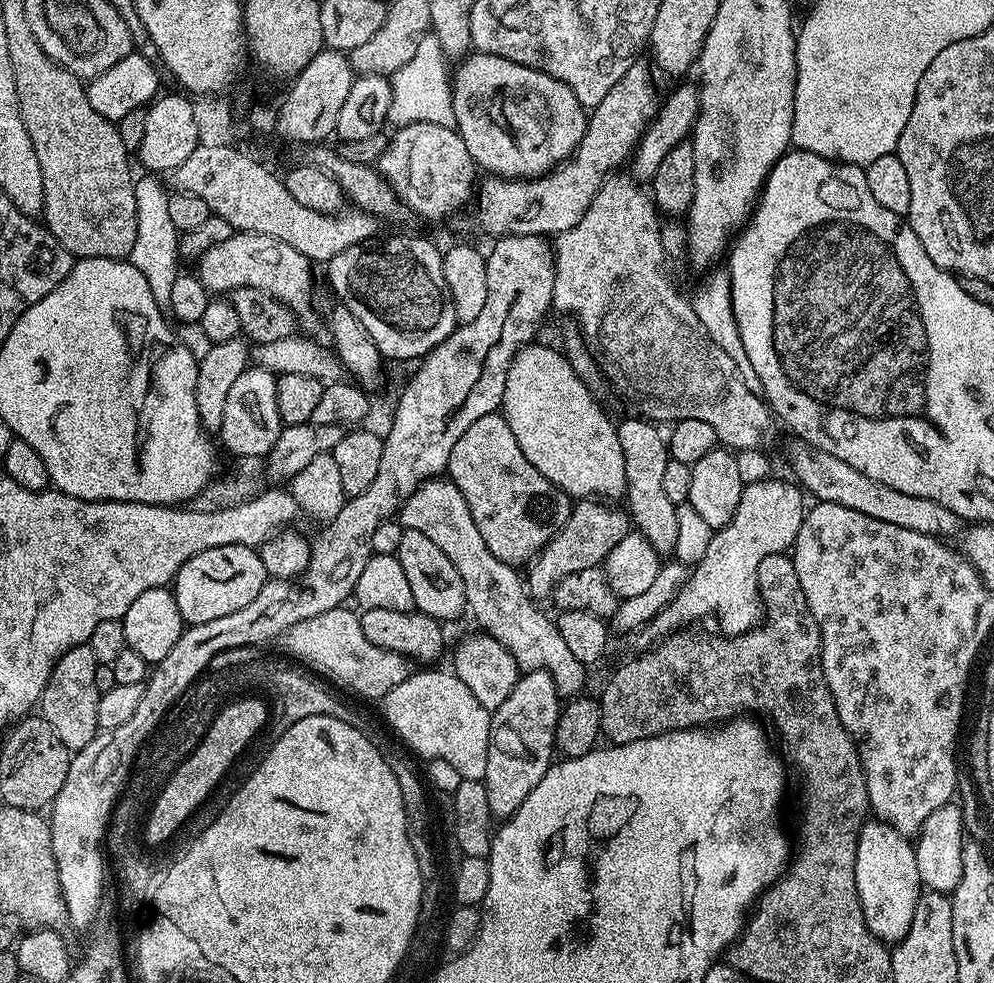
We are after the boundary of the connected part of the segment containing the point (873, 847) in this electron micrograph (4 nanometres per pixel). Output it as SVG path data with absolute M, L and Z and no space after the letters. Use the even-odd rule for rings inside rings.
M865 819L858 836L854 882L858 886L858 902L862 902L862 918L866 918L866 926L870 932L889 946L899 944L902 938L906 938L906 930L910 930L910 922L914 922L914 906L918 906L918 898L922 891L913 841L898 830L894 830L894 826L890 826L885 820Z

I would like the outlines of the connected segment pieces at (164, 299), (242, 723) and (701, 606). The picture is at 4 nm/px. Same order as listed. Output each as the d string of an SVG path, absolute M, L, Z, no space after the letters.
M144 174L141 180L139 177L132 185L130 199L136 203L134 222L138 226L138 234L134 238L134 250L130 259L134 266L138 266L138 271L146 277L146 283L150 285L150 294L154 294L154 302L158 302L160 308L168 310L170 309L170 290L181 271L182 261L180 258L180 233L176 231L174 221L170 219L170 202L168 201L170 192L166 184L166 189L164 189L164 184L160 180L163 179L152 174Z
M248 696L245 700L234 701L233 704L225 703L220 713L212 719L212 725L205 730L196 749L189 752L187 758L176 767L172 777L164 781L162 790L156 795L156 800L143 821L142 840L148 844L164 844L183 824L185 827L198 806L202 806L204 799L221 787L223 780L220 779L227 774L228 767L243 754L244 747L263 728L265 731L269 720L270 713L263 699L255 700Z
M769 478L762 482L745 484L742 498L738 502L738 510L734 510L734 518L726 522L726 526L715 529L710 538L710 546L706 554L702 554L700 561L688 573L688 581L676 592L676 596L667 604L660 613L648 621L643 628L635 633L637 649L647 650L661 638L679 632L685 626L692 626L695 620L704 620L713 616L721 633L725 636L740 636L749 632L762 620L762 605L760 591L758 590L758 565L762 558L779 552L787 553L796 543L796 535L804 521L806 511L806 496L791 479L776 480Z

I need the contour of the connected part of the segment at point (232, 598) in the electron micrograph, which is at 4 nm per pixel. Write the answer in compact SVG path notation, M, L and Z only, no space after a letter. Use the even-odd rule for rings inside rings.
M231 544L214 546L214 550L202 550L202 554L194 554L194 558L176 571L174 591L178 610L188 626L214 622L214 618L226 618L226 614L234 614L234 610L242 610L242 606L254 602L269 578L256 548Z

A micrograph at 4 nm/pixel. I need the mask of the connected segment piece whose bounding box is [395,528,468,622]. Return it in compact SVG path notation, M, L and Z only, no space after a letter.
M405 528L402 534L402 543L398 545L395 556L402 562L402 571L410 581L410 591L414 593L415 611L424 612L430 618L441 622L456 620L465 615L468 603L466 602L466 586L462 586L462 574L454 567L454 562L442 554L442 549L430 542L426 534L418 534L418 530Z

